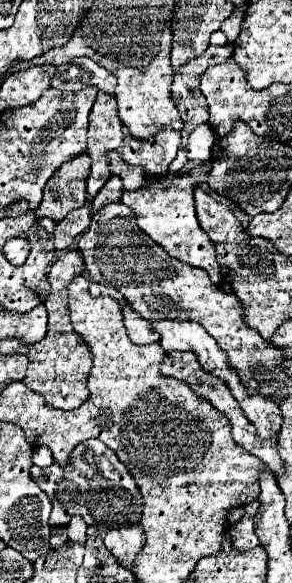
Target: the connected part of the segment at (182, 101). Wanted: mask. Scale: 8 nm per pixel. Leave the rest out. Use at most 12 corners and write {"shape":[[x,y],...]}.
{"shape":[[210,45],[198,59],[174,73],[172,99],[182,131],[208,121],[200,77],[208,65],[222,63],[232,47]]}

